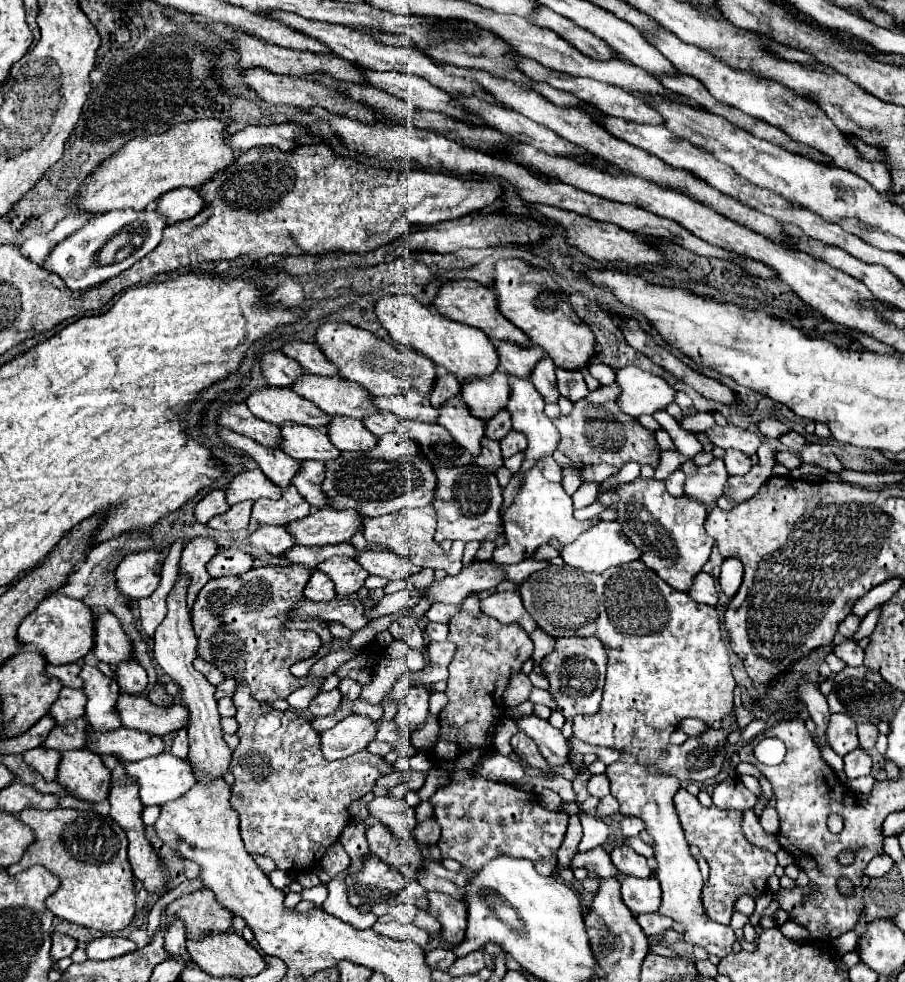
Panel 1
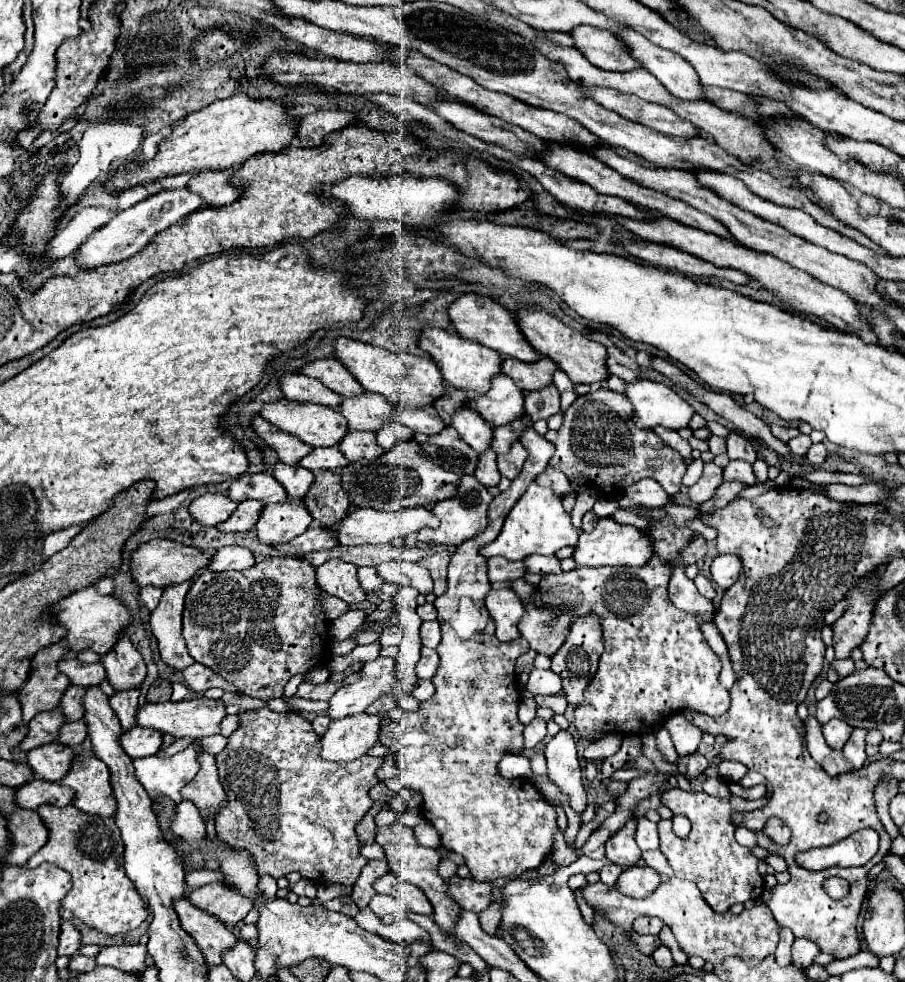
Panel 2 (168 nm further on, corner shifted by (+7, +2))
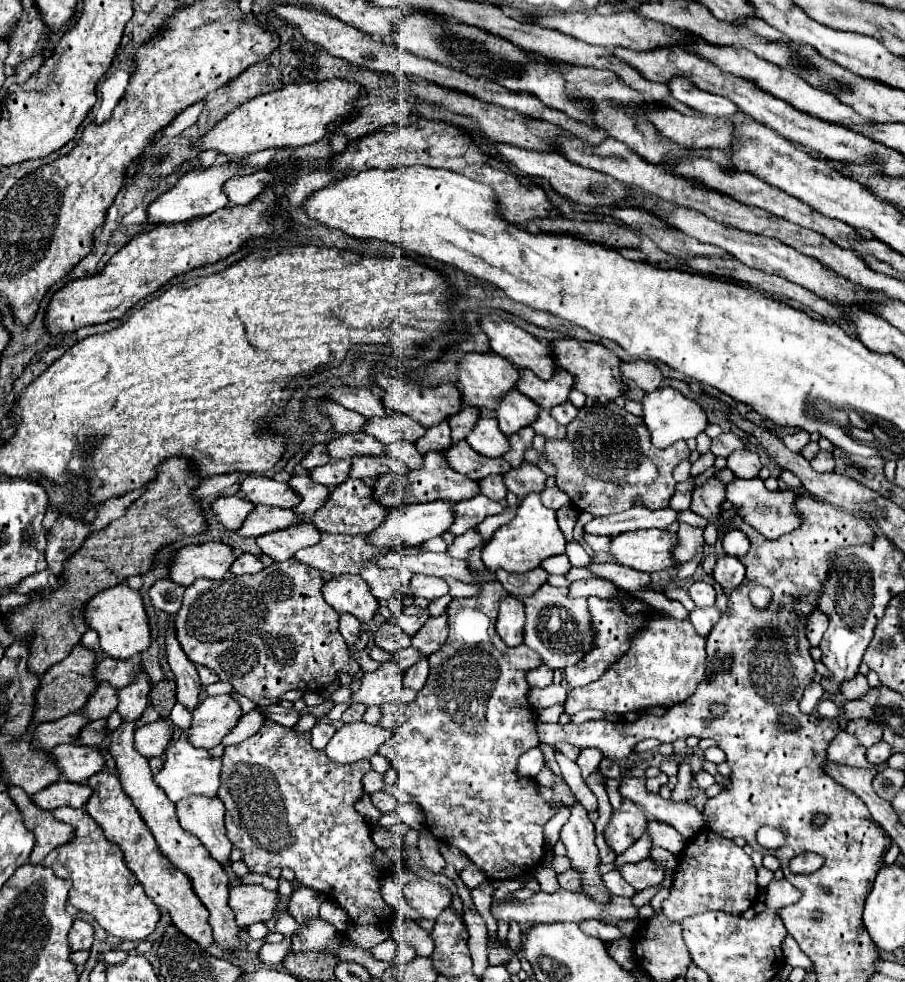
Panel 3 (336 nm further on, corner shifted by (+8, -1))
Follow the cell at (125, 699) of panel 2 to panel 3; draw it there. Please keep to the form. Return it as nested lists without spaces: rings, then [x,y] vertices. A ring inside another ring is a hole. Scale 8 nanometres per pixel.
[[[122,721],[120,727],[110,733],[110,739],[112,739],[110,753],[116,759],[116,767],[120,771],[120,783],[122,783],[124,793],[132,799],[132,803],[140,811],[144,823],[150,827],[150,831],[152,831],[152,835],[154,835],[154,839],[158,843],[160,853],[166,859],[170,859],[180,871],[184,871],[190,877],[194,893],[204,903],[204,907],[210,911],[208,923],[212,925],[212,931],[214,931],[214,943],[224,947],[224,949],[238,947],[240,945],[240,937],[238,937],[240,929],[238,929],[238,925],[234,921],[234,915],[228,909],[228,875],[224,873],[222,865],[218,861],[214,861],[210,857],[210,853],[206,853],[206,849],[200,845],[200,841],[190,831],[180,827],[174,803],[154,783],[148,759],[142,757],[134,749],[134,721]]]

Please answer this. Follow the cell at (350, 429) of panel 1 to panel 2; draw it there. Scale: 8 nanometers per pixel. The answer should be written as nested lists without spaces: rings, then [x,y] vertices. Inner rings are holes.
[[[349,432],[339,442],[339,450],[349,462],[359,462],[363,458],[375,460],[383,454],[383,448],[377,444],[373,432]]]

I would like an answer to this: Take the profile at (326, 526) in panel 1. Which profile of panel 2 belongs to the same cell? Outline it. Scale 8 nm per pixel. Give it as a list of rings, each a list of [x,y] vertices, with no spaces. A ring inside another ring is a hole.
[[[413,506],[407,510],[399,512],[381,512],[373,508],[357,508],[347,514],[339,522],[339,526],[333,528],[333,532],[339,538],[339,544],[343,546],[361,546],[361,544],[383,544],[383,542],[393,542],[395,538],[407,538],[413,532],[419,532],[421,528],[437,528],[439,518],[431,514],[431,508],[427,506]]]

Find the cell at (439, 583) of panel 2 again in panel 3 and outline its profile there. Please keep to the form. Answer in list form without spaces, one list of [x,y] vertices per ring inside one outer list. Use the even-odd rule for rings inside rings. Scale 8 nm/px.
[[[446,577],[444,581],[448,583],[452,597],[472,597],[474,593],[478,593],[478,587],[472,583],[464,583],[464,581],[458,581],[452,577]]]

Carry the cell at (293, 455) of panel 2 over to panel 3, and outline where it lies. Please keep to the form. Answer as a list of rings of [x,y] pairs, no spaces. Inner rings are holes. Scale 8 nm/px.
[[[320,443],[320,445],[314,445],[314,447],[304,455],[304,459],[302,459],[300,463],[302,463],[304,469],[314,469],[314,467],[318,467],[318,465],[326,465],[328,461],[330,461],[330,457],[328,457],[324,445]]]

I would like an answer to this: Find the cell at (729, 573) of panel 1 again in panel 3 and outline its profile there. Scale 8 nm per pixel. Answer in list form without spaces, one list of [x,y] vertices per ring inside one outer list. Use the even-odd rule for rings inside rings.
[[[724,555],[722,559],[718,559],[714,567],[714,579],[724,589],[724,593],[730,595],[744,581],[744,565],[740,563],[738,557]]]

